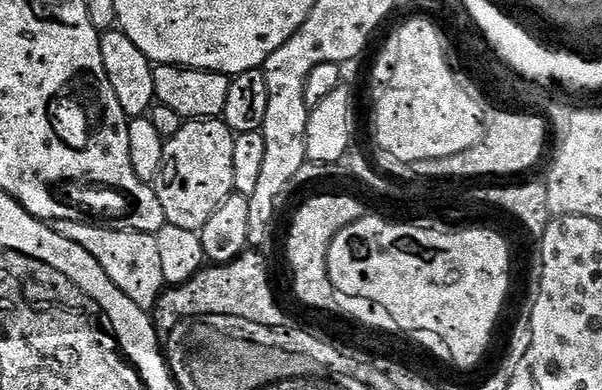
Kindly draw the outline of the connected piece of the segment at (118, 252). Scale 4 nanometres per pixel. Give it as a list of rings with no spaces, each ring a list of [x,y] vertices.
[[[63,219],[51,221],[50,225],[54,233],[60,234],[68,241],[76,242],[92,254],[104,272],[112,278],[113,284],[141,309],[148,312],[157,304],[166,283],[155,235],[84,226],[78,222],[64,222]]]

